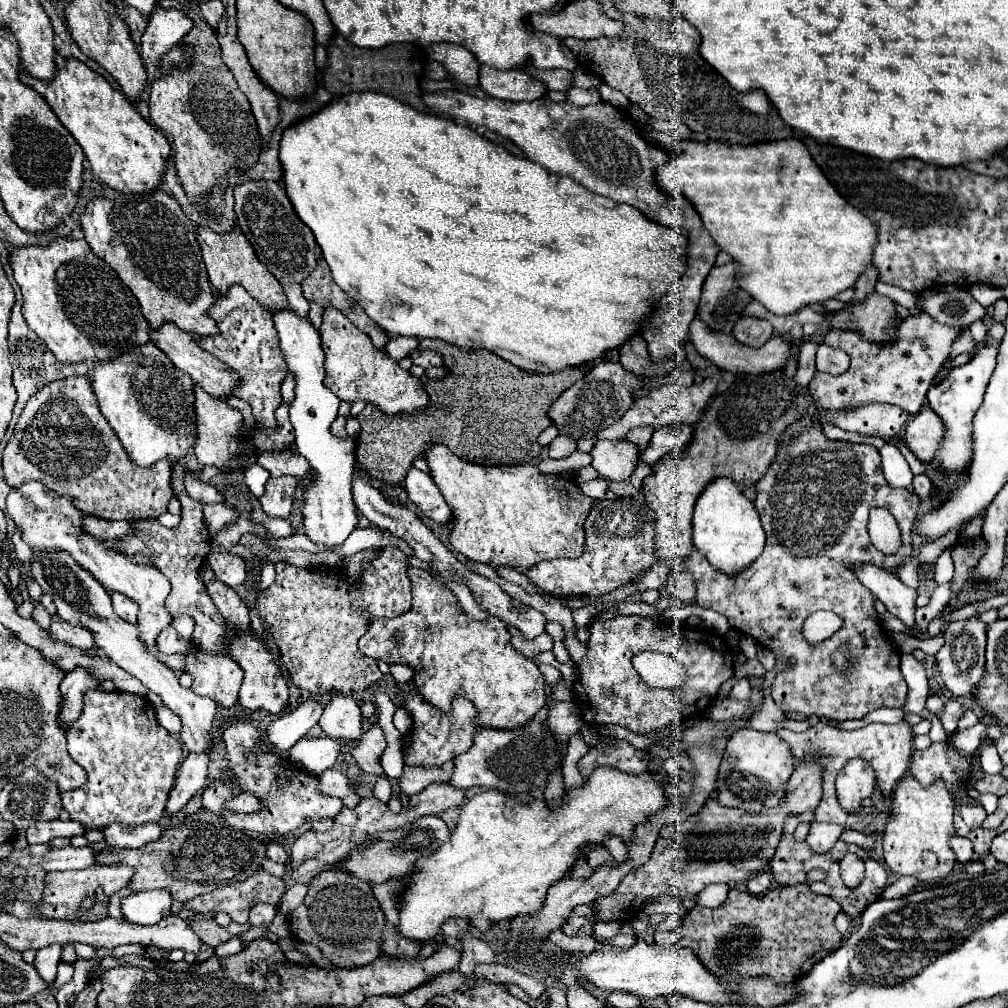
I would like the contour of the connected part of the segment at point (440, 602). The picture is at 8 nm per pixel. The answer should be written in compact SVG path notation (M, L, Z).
M408 568L408 578L412 582L412 596L414 596L412 610L398 618L372 620L368 624L366 634L358 640L360 652L374 660L384 660L386 664L408 664L416 672L412 682L416 684L418 692L430 704L434 704L444 712L450 708L450 700L456 694L460 694L472 700L472 704L478 708L480 726L516 728L532 720L544 706L546 684L538 666L512 646L508 624L498 616L488 616L482 622L474 620L464 612L464 608L460 606L460 602L456 600L454 592L448 586L422 568Z

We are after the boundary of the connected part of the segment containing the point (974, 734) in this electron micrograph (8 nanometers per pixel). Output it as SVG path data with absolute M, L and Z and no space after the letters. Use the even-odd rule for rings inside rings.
M976 724L968 730L958 730L954 736L950 736L952 748L958 748L960 752L974 752L980 744L980 740L986 736L986 724Z

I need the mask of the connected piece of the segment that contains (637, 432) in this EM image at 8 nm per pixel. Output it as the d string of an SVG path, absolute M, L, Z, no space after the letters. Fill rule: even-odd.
M644 426L644 428L632 428L626 438L628 438L632 444L636 444L638 448L644 449L646 448L646 444L650 442L653 432L654 428L648 428L648 426Z

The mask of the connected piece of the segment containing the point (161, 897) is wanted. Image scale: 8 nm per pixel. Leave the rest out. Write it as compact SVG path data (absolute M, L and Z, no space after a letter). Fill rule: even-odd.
M168 890L136 892L122 898L124 918L142 926L158 924L164 916L170 916L170 910L172 910L172 894Z

